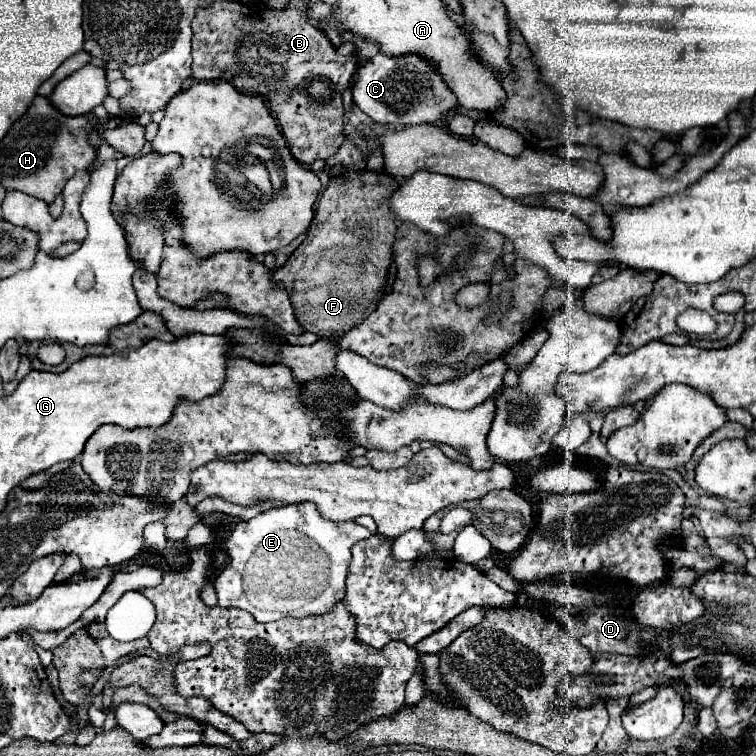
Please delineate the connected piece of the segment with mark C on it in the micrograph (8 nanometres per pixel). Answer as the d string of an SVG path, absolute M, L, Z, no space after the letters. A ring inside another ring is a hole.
M377 54L369 58L353 76L351 92L355 104L379 124L433 124L449 114L449 110L459 108L457 98L445 84L443 76L437 72L433 60L421 54L387 56Z

